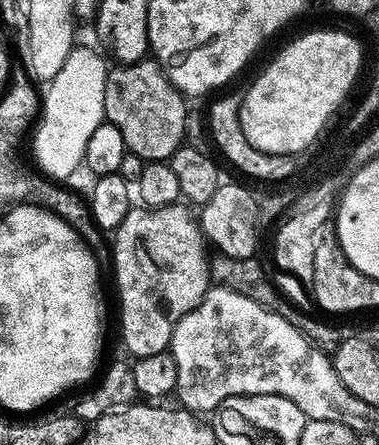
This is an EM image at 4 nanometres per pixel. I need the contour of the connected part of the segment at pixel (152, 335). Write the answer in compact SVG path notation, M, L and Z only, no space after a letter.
M136 205L114 232L110 263L116 266L120 294L120 339L136 359L169 350L175 326L202 302L210 288L204 233L187 209L184 205L162 209Z

